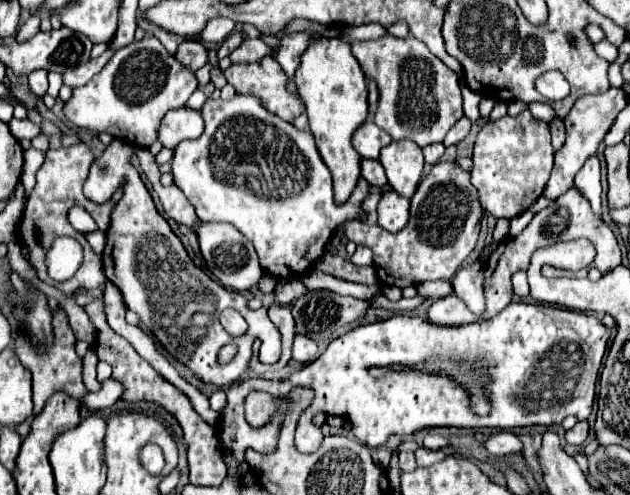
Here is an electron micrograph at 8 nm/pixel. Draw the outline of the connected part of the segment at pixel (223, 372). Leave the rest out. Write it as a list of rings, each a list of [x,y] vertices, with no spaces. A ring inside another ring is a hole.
[[[114,140],[100,158],[92,164],[96,174],[104,172],[126,172],[124,180],[124,196],[118,202],[116,210],[112,210],[112,222],[106,232],[106,248],[102,254],[104,274],[106,278],[118,286],[124,296],[126,308],[136,312],[142,318],[144,328],[152,330],[154,336],[162,342],[162,346],[184,366],[188,366],[200,380],[212,386],[228,386],[242,372],[248,370],[248,360],[252,356],[254,340],[271,339],[273,346],[281,346],[281,336],[266,314],[266,308],[250,310],[246,298],[232,290],[224,290],[218,282],[214,282],[206,272],[202,272],[190,256],[186,254],[178,236],[170,230],[168,222],[158,214],[150,192],[146,190],[140,174],[130,164],[130,156],[134,154],[134,146]],[[190,296],[208,296],[208,314],[210,326],[186,326],[186,320],[194,314],[206,314],[200,308],[198,298]],[[224,308],[236,308],[244,320],[248,322],[246,334],[232,338],[226,334],[222,324],[218,322],[218,314]],[[224,344],[236,344],[238,354],[230,364],[218,364],[218,352]]]

